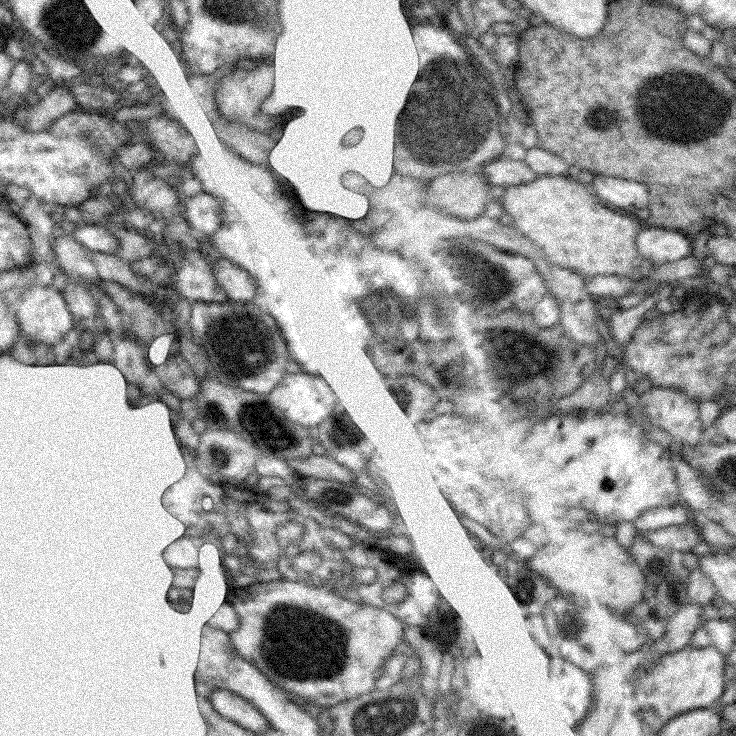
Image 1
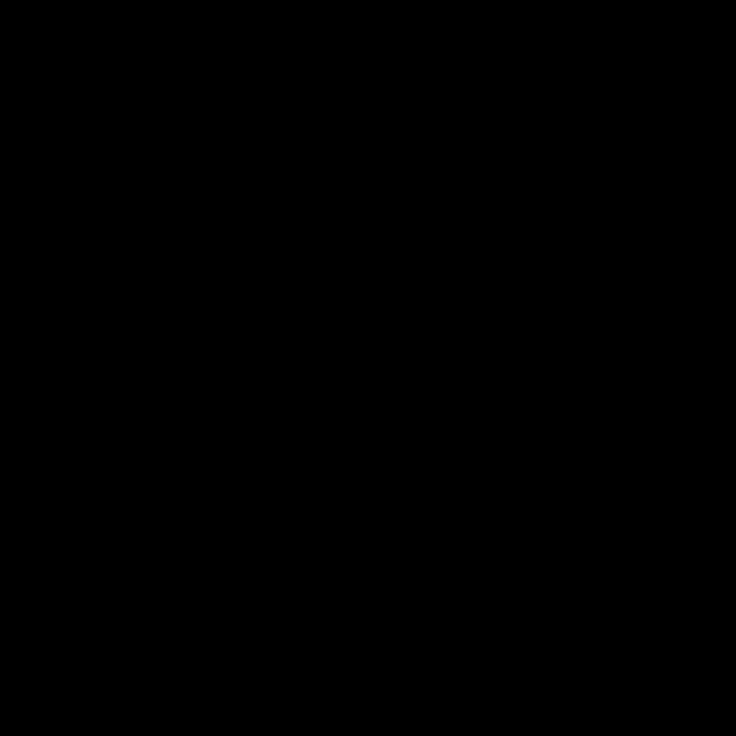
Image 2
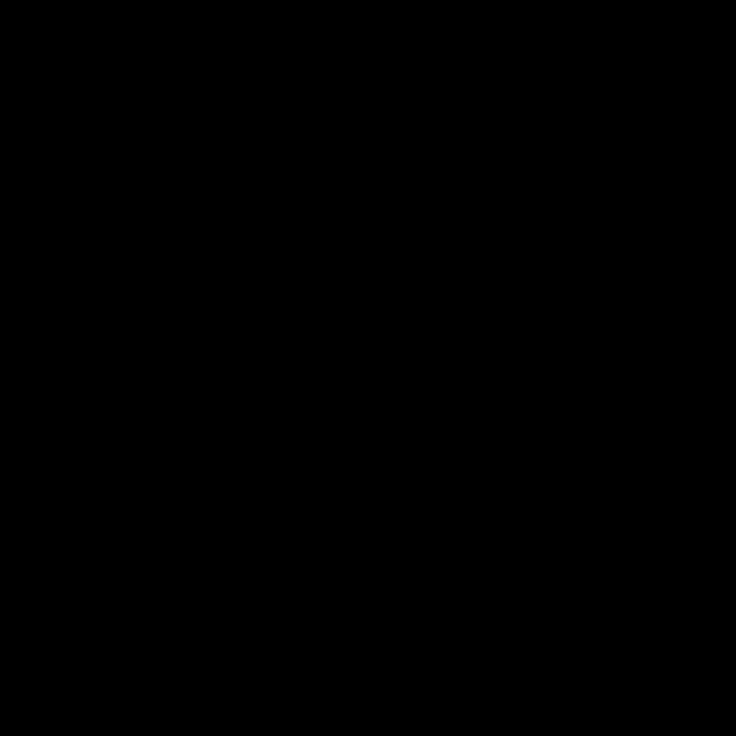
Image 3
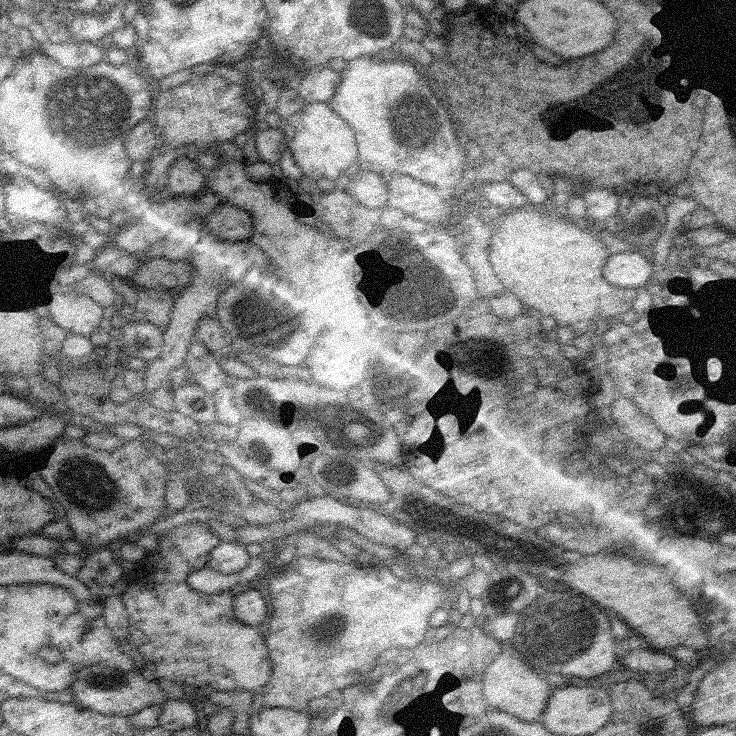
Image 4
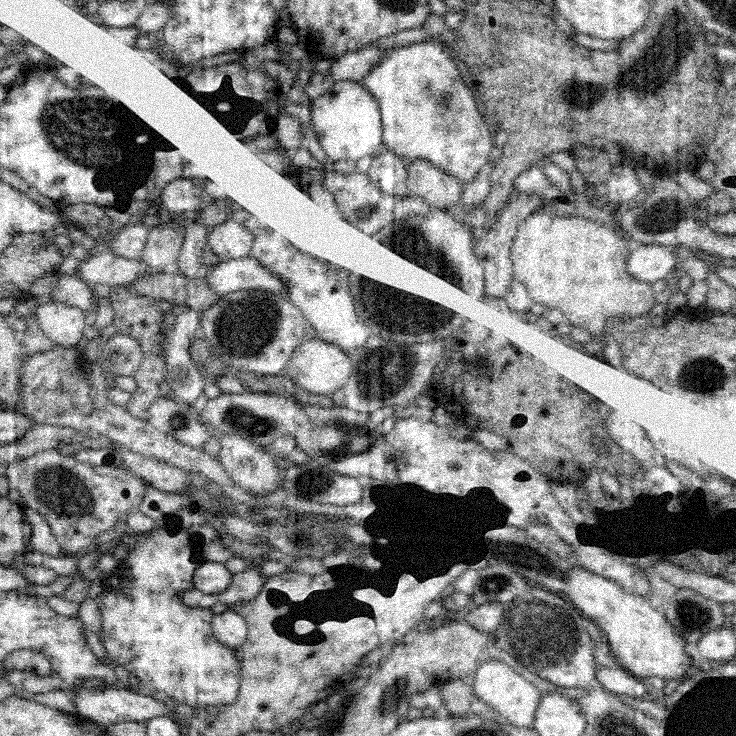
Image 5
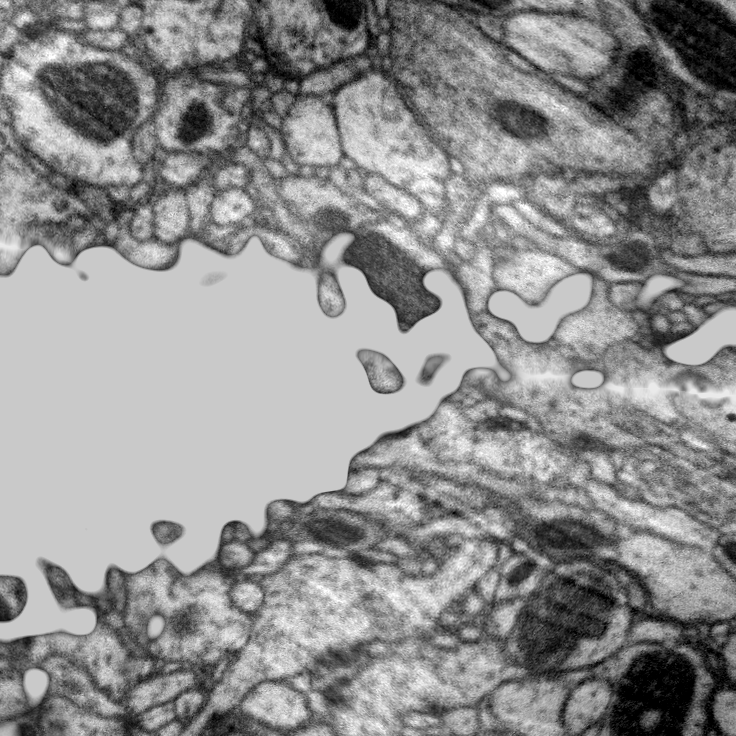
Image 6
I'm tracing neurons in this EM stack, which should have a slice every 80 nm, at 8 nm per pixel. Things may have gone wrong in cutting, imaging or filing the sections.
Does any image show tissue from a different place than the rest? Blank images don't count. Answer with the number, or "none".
none

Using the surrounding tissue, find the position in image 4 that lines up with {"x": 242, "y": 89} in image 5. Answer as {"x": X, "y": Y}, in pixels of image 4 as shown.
{"x": 220, "y": 103}

